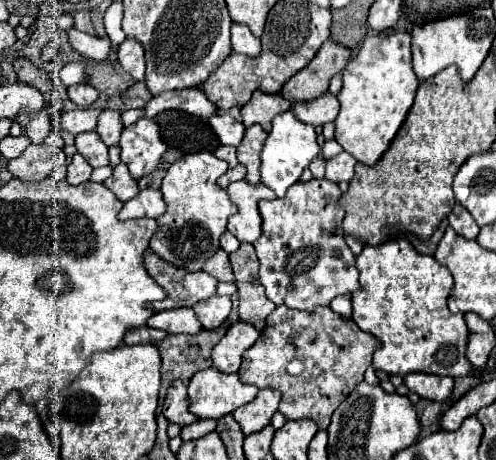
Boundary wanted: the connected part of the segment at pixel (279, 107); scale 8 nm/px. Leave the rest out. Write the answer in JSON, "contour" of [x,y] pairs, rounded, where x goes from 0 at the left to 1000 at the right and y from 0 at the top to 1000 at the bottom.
{"contour":[[[512,198],[508,215],[484,237],[488,246],[488,267],[512,272],[520,267],[532,285],[548,280],[548,259],[560,246],[573,246],[589,233],[589,224],[581,215],[573,215],[569,207],[540,207],[532,198]]]}

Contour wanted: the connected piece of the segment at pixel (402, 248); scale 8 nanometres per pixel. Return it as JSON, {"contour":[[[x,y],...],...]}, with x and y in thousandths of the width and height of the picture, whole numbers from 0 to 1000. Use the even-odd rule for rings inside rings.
{"contour":[[[819,520],[738,533],[718,559],[726,628],[710,637],[710,698],[762,741],[754,798],[782,815],[831,807],[935,820],[952,793],[935,776],[944,715],[935,685],[907,680],[899,650],[911,633],[911,598],[871,554],[847,554]]]}

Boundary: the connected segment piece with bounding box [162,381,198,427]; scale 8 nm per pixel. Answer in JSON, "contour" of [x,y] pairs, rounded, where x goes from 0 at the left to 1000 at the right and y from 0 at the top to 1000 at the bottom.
{"contour":[[[347,828],[347,837],[339,841],[339,859],[331,872],[331,889],[327,889],[331,907],[347,920],[367,924],[383,924],[387,915],[395,915],[399,907],[387,902],[379,893],[379,872],[375,872],[375,837],[367,828]]]}

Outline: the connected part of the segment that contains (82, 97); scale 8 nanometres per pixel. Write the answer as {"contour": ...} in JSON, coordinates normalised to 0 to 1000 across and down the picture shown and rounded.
{"contour":[[[157,180],[157,185],[137,189],[137,211],[153,233],[177,237],[198,215],[198,198],[177,180]]]}

